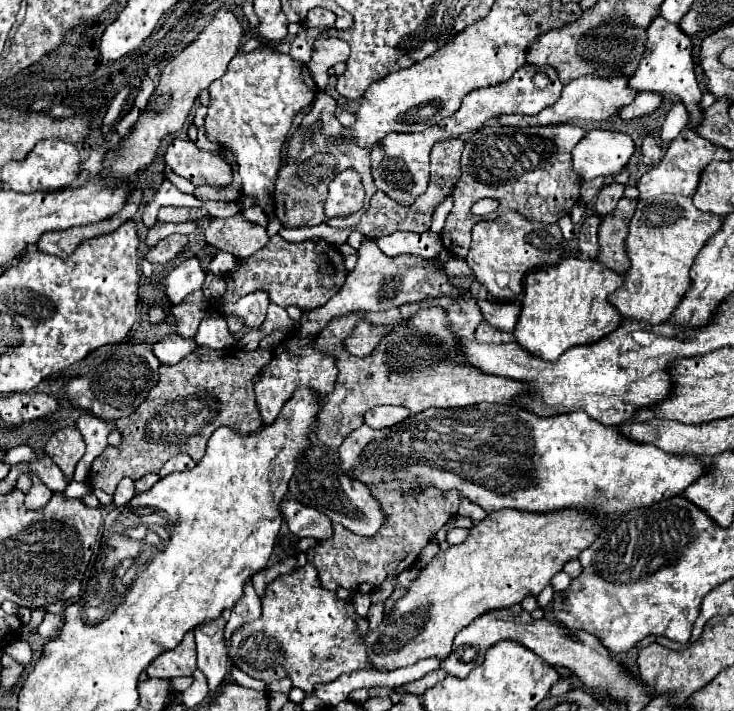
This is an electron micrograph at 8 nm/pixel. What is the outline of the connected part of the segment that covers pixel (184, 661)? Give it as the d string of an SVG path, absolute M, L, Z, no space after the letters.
M189 631L179 647L159 655L151 667L147 667L147 677L149 679L173 679L173 677L191 677L193 671L197 669L195 665L195 639L193 631Z

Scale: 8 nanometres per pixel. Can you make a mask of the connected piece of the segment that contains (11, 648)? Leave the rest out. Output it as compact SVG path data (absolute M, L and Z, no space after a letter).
M19 637L19 639L11 641L3 651L5 651L5 653L9 653L11 657L15 657L21 665L27 665L27 663L31 661L31 647L29 647L27 639L23 639L23 637Z

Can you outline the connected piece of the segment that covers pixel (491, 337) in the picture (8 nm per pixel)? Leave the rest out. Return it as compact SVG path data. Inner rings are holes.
M485 321L477 327L475 337L477 337L481 343L509 343L509 341L513 341L513 333L503 333L503 331L491 329L491 325L485 323Z

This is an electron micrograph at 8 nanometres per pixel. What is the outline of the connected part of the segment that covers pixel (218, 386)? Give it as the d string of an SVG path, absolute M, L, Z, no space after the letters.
M197 347L175 365L161 365L159 383L151 389L151 395L139 405L127 419L119 419L115 429L121 431L121 445L107 445L105 451L93 461L89 473L89 487L101 489L113 495L117 483L123 477L139 479L145 473L159 473L163 463L173 455L187 453L195 463L205 455L205 447L213 431L221 425L233 429L241 437L261 429L261 415L255 407L253 375L271 361L271 353L263 349L243 351L229 347L213 351Z

